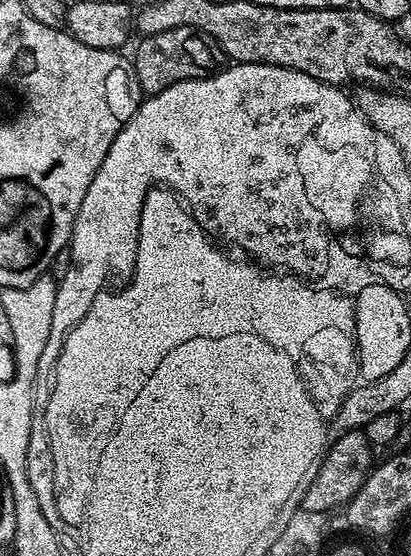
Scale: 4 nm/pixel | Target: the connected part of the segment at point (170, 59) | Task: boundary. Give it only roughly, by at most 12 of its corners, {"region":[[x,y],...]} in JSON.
{"region":[[192,26],[149,34],[133,65],[144,95],[216,69],[219,45]]}

